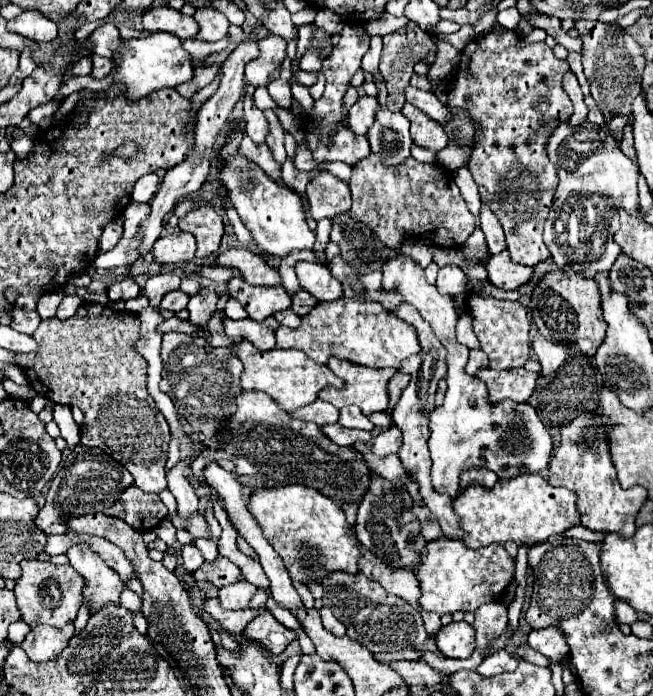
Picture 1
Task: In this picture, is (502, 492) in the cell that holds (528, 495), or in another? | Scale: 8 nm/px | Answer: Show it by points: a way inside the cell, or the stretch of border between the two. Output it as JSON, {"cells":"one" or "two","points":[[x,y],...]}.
{"cells":"one","points":[[515,492]]}

